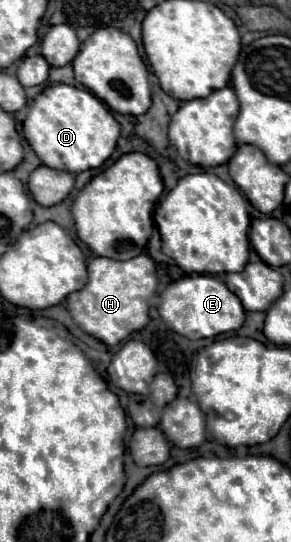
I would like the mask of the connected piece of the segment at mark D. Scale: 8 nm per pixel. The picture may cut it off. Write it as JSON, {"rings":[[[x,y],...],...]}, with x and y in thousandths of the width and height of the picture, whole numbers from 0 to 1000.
{"rings":[[[189,155],[162,159],[113,188],[113,199],[79,225],[79,247],[155,306],[271,321],[306,310],[340,310],[388,284],[416,232],[368,196],[313,170]]]}

